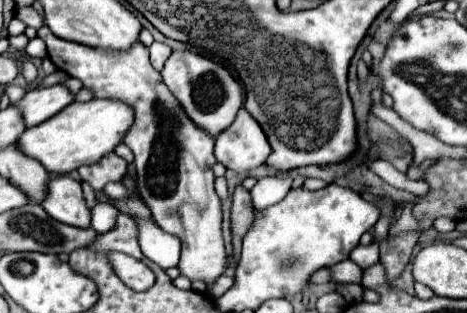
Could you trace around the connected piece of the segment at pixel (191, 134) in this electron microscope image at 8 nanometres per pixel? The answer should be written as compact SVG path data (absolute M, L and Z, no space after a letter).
M41 26L37 30L37 36L45 40L49 60L63 72L67 72L73 78L79 78L85 88L91 88L95 92L95 98L117 98L135 108L135 124L125 136L125 144L135 154L135 166L137 166L137 190L155 216L155 222L169 234L177 236L183 244L179 270L185 278L191 282L203 282L205 286L215 284L215 280L227 270L229 260L223 246L221 236L221 200L217 198L213 190L213 164L217 162L213 156L215 138L207 132L201 132L197 124L191 124L191 118L183 112L181 104L175 100L175 96L169 92L169 88L163 84L161 74L151 66L149 62L149 48L145 48L141 42L135 42L125 52L115 50L97 50L87 48L85 44L75 44L69 40L59 40L47 26Z

